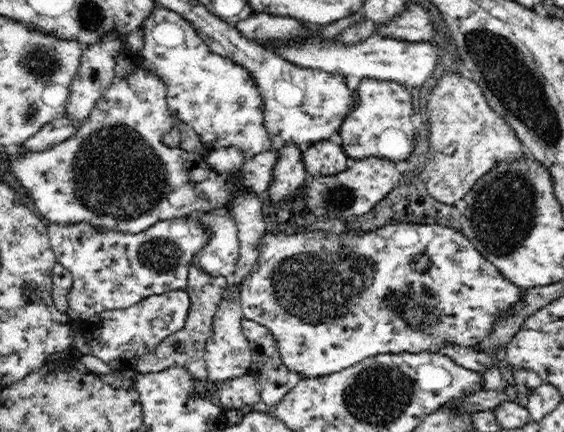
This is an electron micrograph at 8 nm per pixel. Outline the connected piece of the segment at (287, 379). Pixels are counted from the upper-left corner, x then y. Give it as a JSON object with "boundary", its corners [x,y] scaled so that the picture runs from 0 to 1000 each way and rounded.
{"boundary":[[[434,734],[429,741],[429,762],[431,773],[441,789],[441,806],[445,808],[447,829],[450,829],[450,840],[441,863],[456,875],[459,884],[463,928],[475,938],[493,938],[509,917],[509,910],[521,900],[534,877],[543,873],[530,859],[518,859],[504,843],[500,815],[493,803],[495,789],[473,752]]]}

